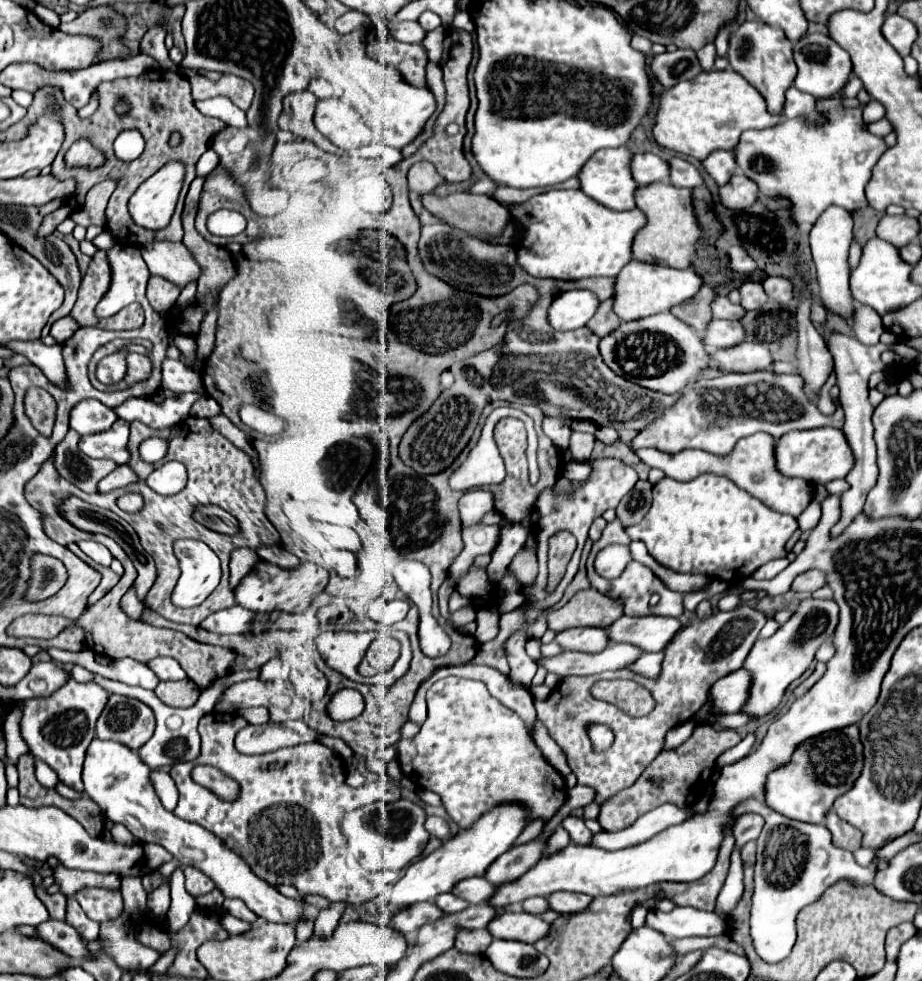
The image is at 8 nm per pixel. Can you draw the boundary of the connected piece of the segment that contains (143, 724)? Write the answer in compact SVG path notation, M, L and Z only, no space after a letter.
M112 695L108 707L98 719L98 737L112 739L138 751L156 729L152 709L138 699Z

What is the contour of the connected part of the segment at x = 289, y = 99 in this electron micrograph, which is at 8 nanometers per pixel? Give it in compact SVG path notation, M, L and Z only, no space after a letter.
M296 91L292 95L284 97L282 113L278 119L278 127L284 131L292 131L298 137L314 141L320 149L344 157L346 151L340 151L336 145L332 145L320 131L314 127L314 107L318 103L318 97L310 91Z

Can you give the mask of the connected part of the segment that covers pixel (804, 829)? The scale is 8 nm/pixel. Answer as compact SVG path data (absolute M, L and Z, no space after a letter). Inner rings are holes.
M748 799L736 809L738 813L752 811L760 813L766 821L758 837L756 853L756 873L754 873L754 897L752 897L752 917L750 917L750 935L758 955L776 963L790 955L796 941L796 913L808 903L816 901L830 885L838 881L850 881L858 887L874 885L876 871L860 867L852 853L840 849L832 843L832 835L824 825L808 825L794 819L788 819L772 811L760 799Z

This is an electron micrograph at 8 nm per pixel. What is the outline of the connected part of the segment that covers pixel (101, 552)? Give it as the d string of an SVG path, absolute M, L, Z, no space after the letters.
M80 541L78 543L78 547L90 557L90 559L94 559L96 563L100 563L100 565L104 565L104 567L110 567L110 563L112 563L112 553L104 547L104 545L100 545L100 543L96 543L96 541Z

